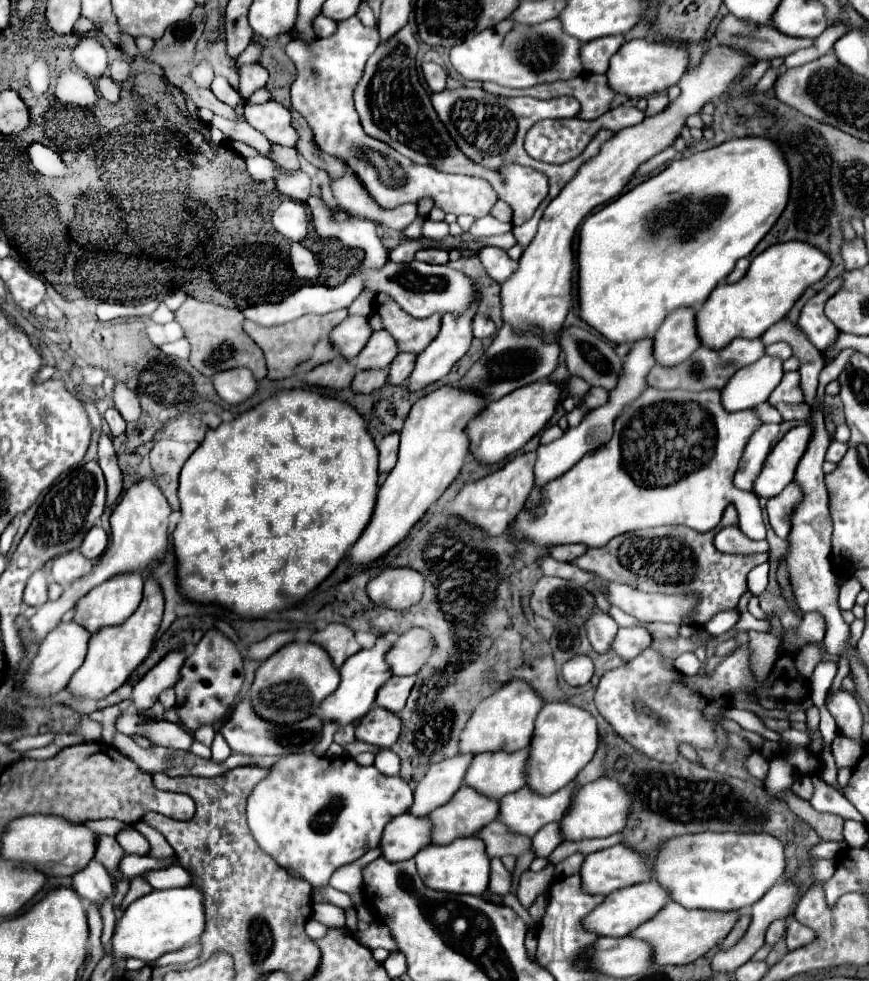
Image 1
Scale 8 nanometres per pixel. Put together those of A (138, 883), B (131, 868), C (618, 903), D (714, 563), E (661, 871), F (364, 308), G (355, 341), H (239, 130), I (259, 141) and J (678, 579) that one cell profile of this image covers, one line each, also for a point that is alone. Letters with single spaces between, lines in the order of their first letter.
A
B
C
D J
E
F
G
H I

